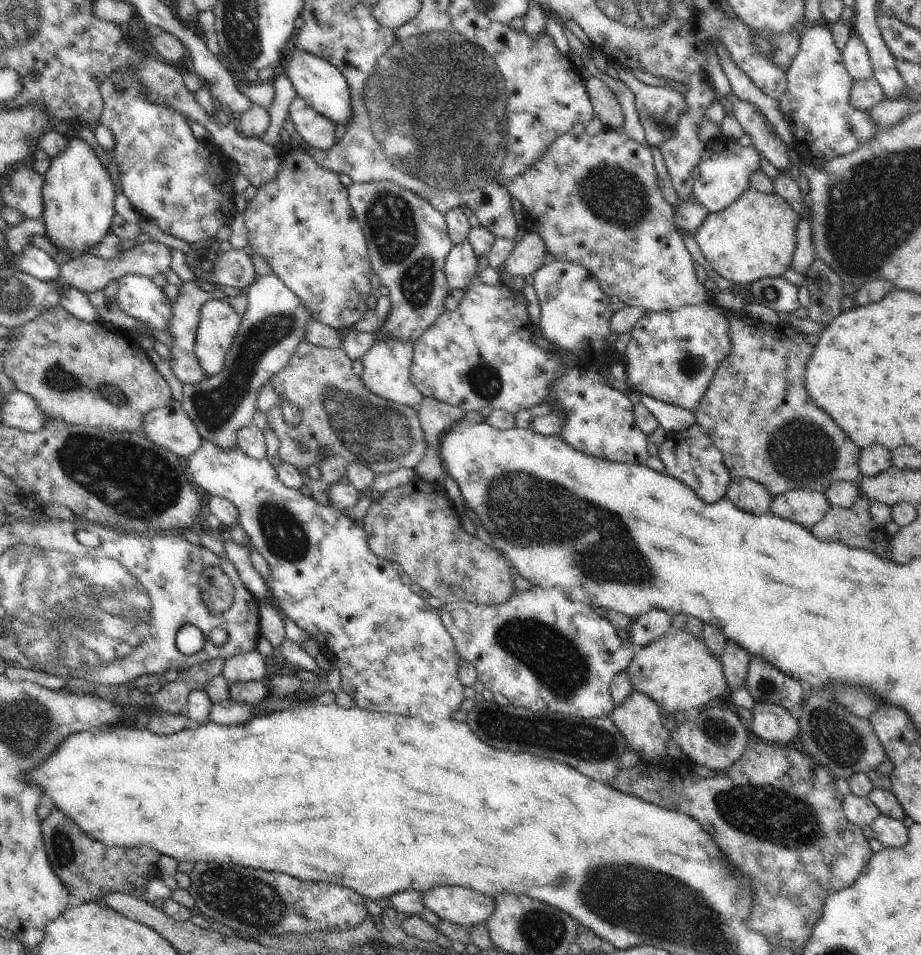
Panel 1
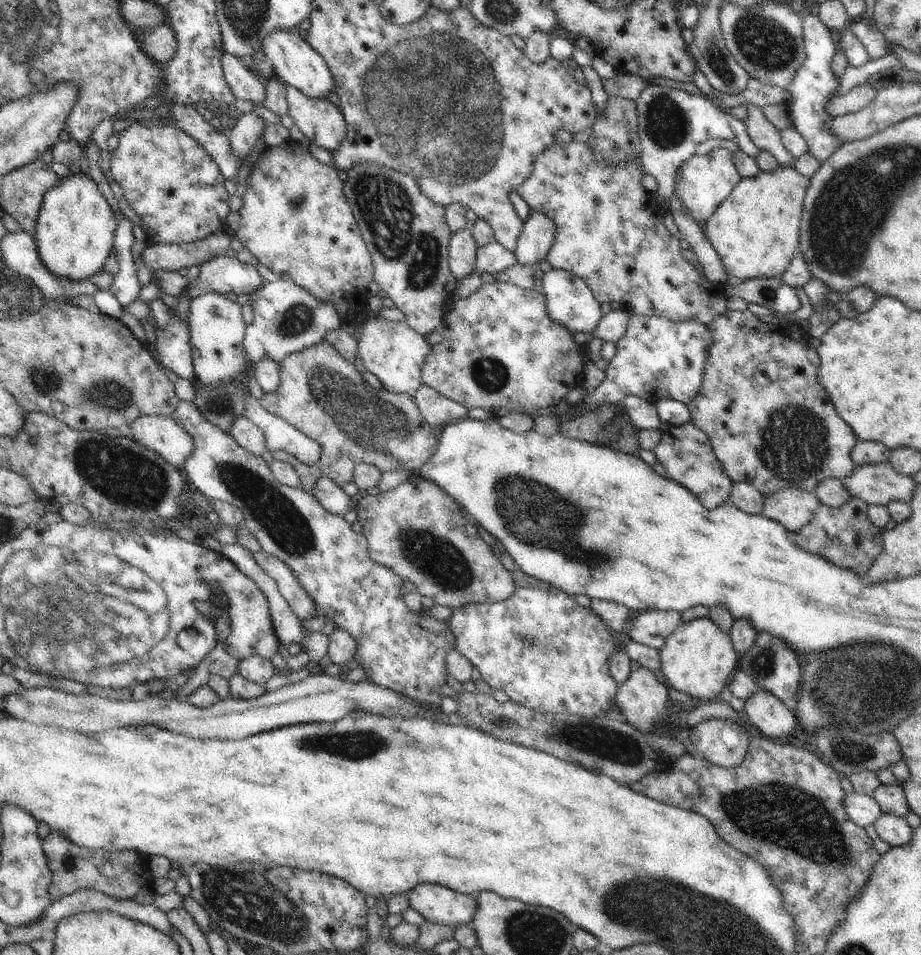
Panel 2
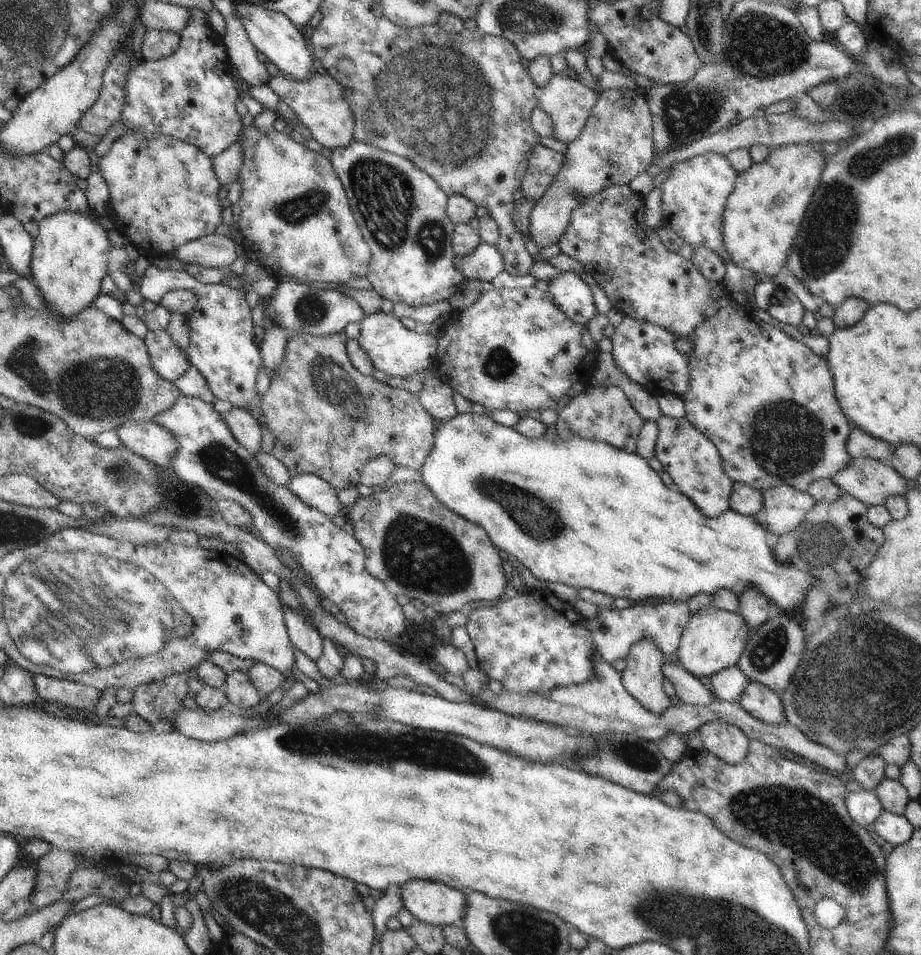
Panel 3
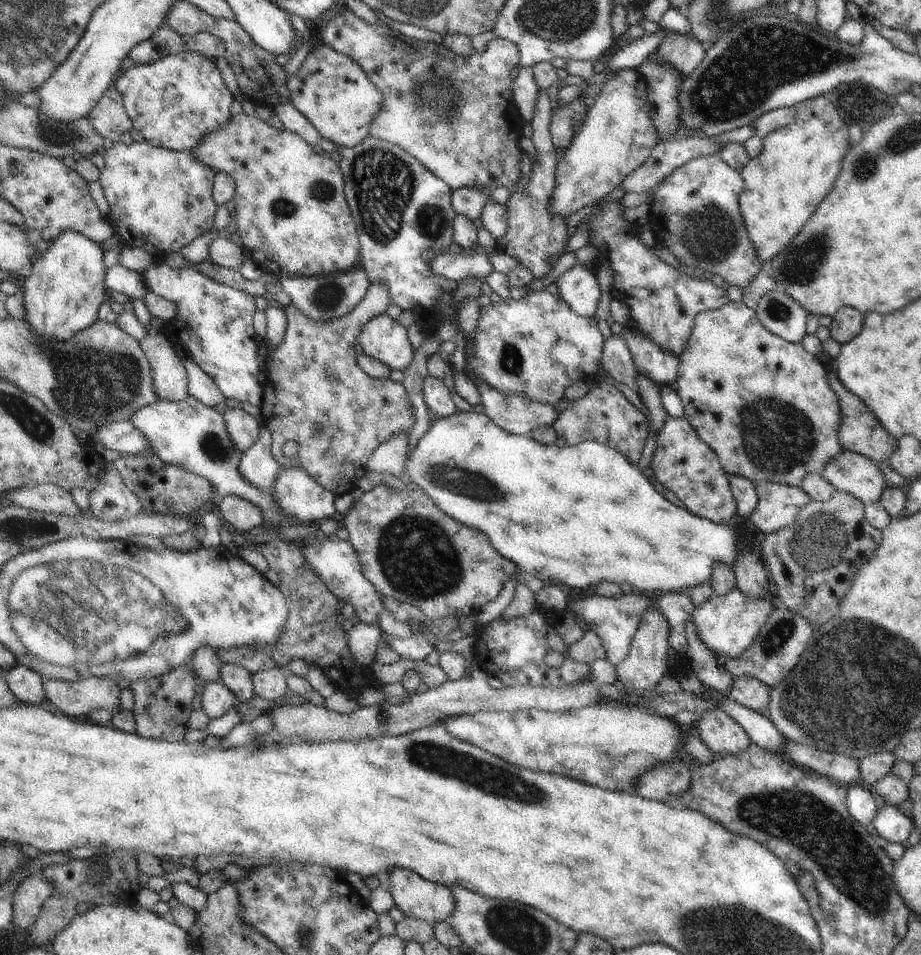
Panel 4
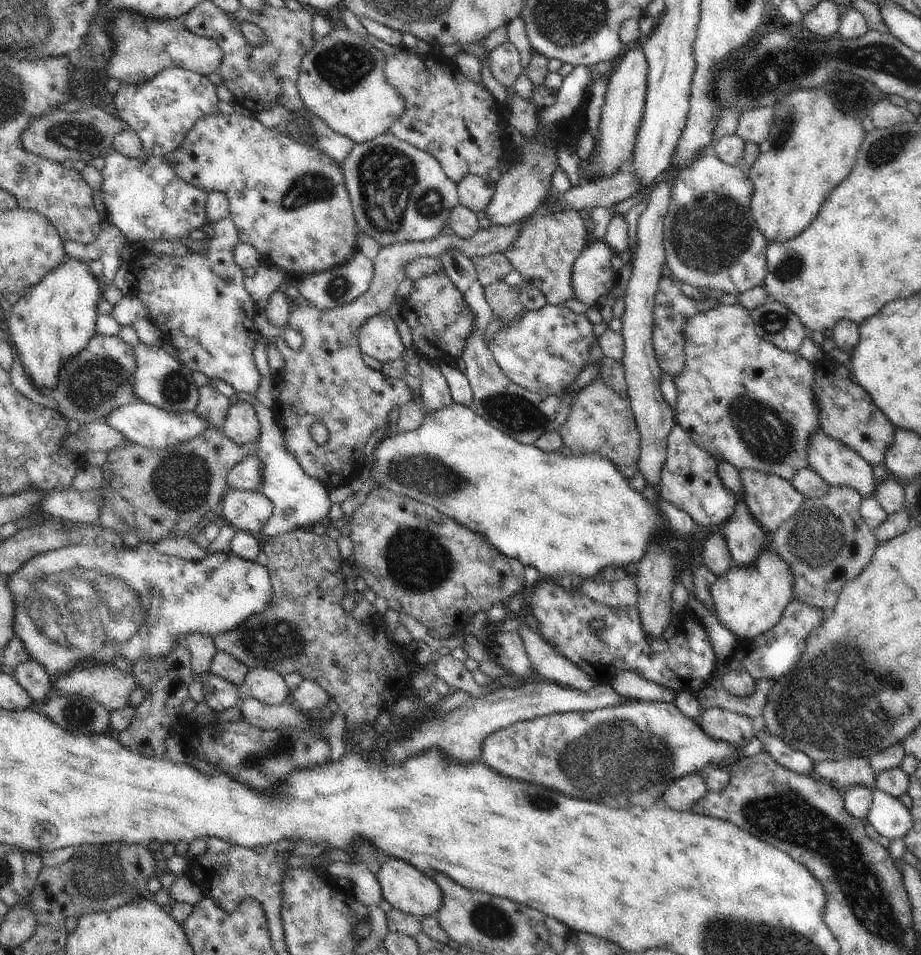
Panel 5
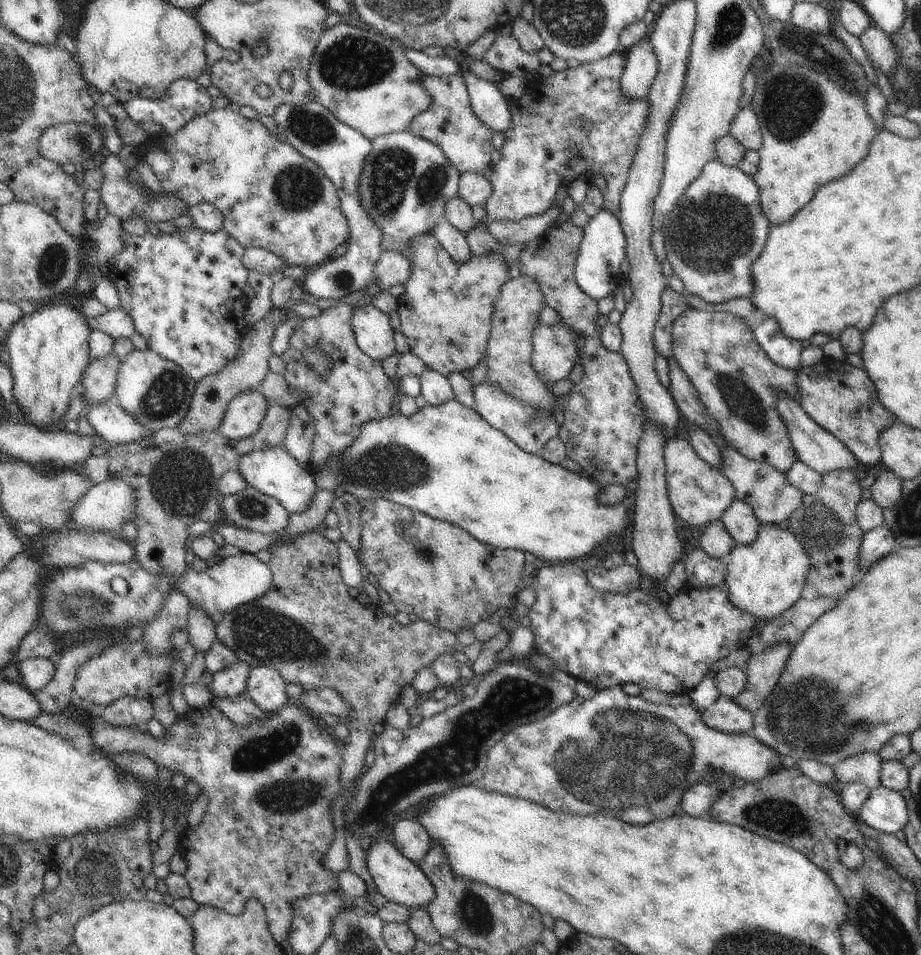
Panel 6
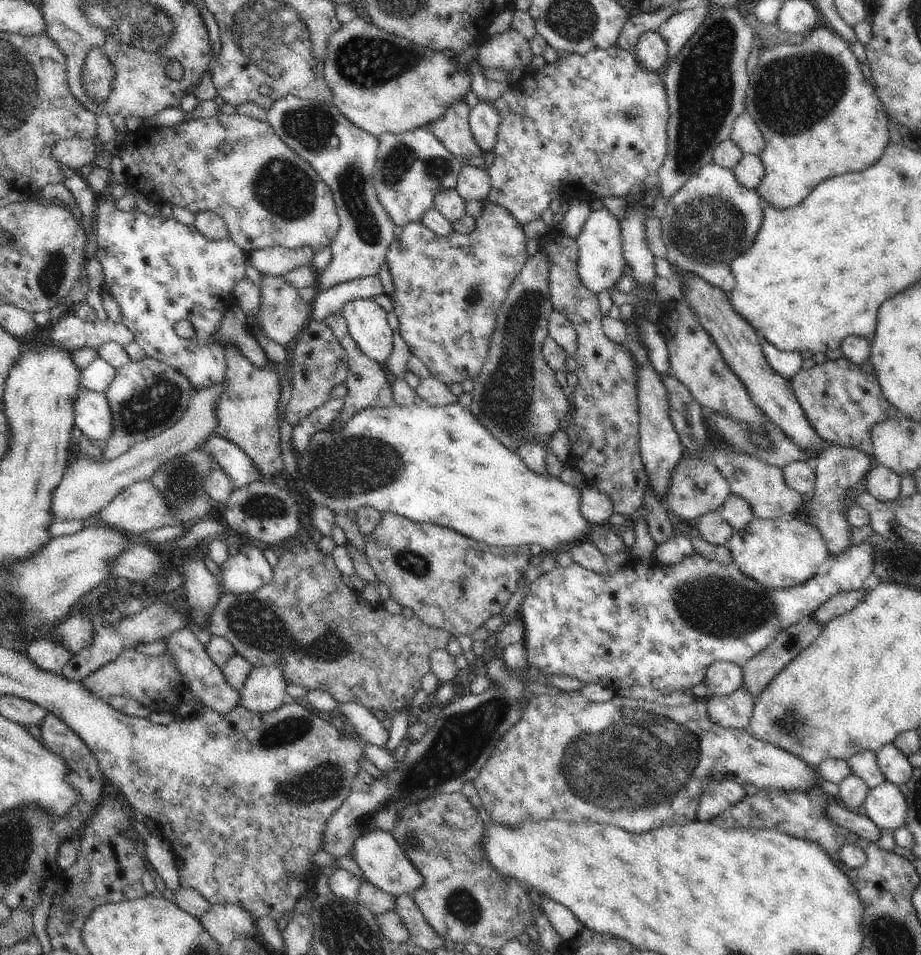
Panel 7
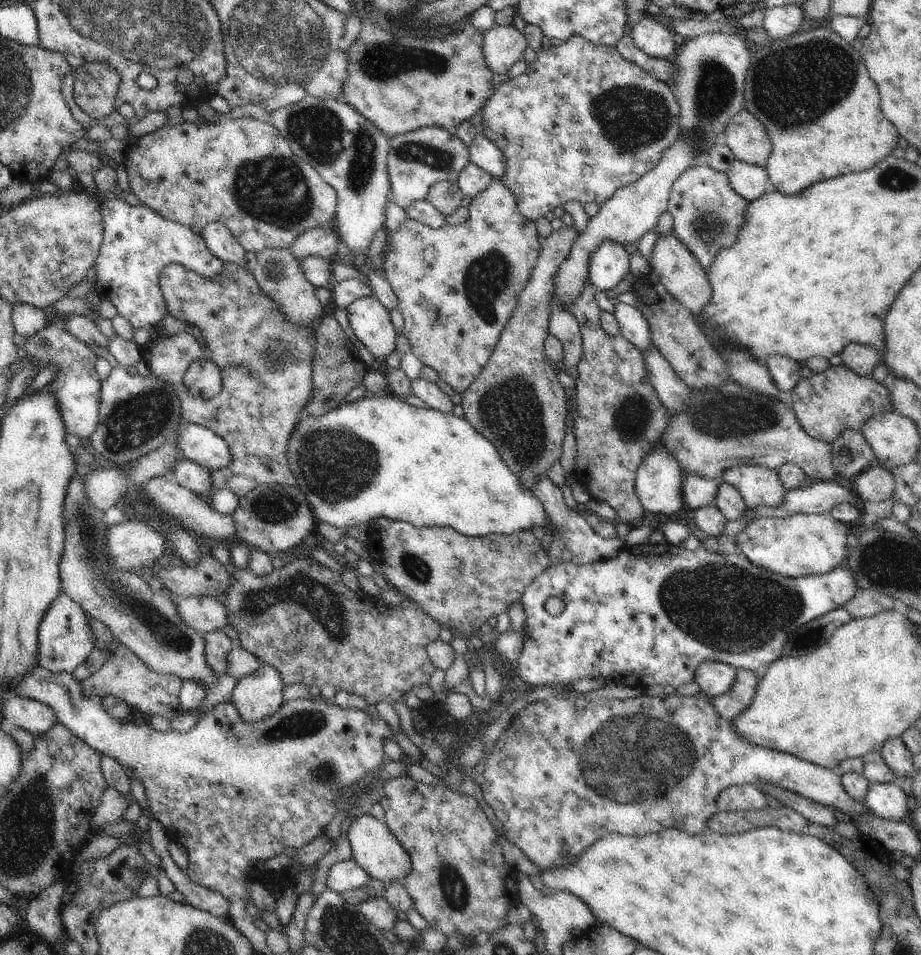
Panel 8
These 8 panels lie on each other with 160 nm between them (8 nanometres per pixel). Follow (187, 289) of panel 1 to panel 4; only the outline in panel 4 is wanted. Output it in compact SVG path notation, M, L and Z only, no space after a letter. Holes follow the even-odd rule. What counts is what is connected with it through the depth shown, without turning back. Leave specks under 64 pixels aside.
M161 332L147 334L139 340L140 348L151 366L157 398L180 402L189 397L189 378L184 363L174 353L170 343Z

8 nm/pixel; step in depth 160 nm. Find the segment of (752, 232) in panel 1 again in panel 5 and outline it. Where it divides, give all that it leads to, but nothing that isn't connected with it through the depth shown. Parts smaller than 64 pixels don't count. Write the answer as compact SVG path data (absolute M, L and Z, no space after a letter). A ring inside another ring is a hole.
M812 87L802 89L794 89L791 93L788 93L785 97L778 99L772 106L772 110L775 112L772 126L769 128L768 136L764 139L764 142L759 144L760 152L756 162L749 168L747 175L754 185L753 197L751 200L751 209L756 224L760 229L760 232L765 236L768 242L784 242L785 240L794 238L800 231L803 231L812 222L812 219L818 214L823 202L828 198L828 194L834 190L840 184L844 178L846 178L855 165L857 154L862 144L862 141L866 138L868 132L862 127L862 119L853 117L849 114L844 114L835 104L832 99L826 94L826 91L822 88Z

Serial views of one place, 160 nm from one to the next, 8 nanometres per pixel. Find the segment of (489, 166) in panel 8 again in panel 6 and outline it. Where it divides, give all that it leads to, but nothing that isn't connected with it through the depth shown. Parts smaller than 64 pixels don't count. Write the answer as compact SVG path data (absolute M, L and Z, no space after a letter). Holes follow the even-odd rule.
M472 72L462 76L467 84L472 110L478 120L493 130L494 134L503 133L511 123L507 98L494 82L477 78Z

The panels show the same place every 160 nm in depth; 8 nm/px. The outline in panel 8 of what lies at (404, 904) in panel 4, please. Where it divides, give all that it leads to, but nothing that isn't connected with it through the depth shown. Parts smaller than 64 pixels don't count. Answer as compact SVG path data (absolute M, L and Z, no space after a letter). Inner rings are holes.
M364 814L352 822L349 828L348 840L352 848L354 862L364 868L372 878L390 884L396 881L403 881L412 872L412 864L408 852L402 847L398 838L370 814Z

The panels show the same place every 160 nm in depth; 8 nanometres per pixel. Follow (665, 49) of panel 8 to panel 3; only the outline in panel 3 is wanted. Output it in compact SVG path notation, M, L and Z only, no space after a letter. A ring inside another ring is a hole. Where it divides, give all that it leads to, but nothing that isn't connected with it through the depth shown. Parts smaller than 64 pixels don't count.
M643 87L608 89L597 95L596 104L592 107L580 136L568 143L561 169L556 173L544 196L532 209L530 238L538 246L553 250L557 240L564 234L569 225L571 212L581 205L582 199L593 197L614 185L628 185L636 176L646 172L655 155L655 142L652 133L653 120L647 101L647 91Z

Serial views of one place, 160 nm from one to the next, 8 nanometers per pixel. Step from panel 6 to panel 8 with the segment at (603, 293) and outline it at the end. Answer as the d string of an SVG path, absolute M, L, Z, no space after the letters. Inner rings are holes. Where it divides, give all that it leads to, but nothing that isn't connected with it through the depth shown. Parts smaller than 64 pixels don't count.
M606 240L590 258L588 280L596 292L612 290L628 273L629 253L618 242Z

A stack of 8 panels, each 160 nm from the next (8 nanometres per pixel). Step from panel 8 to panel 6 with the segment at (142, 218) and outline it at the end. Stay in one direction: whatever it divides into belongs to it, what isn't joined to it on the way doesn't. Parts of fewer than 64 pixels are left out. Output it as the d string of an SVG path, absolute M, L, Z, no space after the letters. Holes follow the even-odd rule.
M198 227L179 228L175 232L158 233L152 235L148 230L142 236L130 234L128 231L122 231L122 240L124 241L123 249L120 250L111 261L107 276L118 289L120 297L120 308L134 321L135 332L142 334L148 343L148 349L153 350L160 358L168 359L175 362L189 377L196 382L207 377L209 374L219 373L229 362L232 362L240 352L243 336L250 330L251 325L244 318L246 312L247 301L246 294L243 291L244 286L248 284L248 269L243 266L243 252L245 248L228 234L223 228L215 233L206 232Z

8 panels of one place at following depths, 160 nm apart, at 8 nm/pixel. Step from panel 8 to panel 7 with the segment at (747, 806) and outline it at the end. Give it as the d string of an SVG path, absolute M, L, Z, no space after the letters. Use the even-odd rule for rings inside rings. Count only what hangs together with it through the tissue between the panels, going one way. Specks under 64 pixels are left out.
M734 778L728 780L712 780L701 794L697 810L698 821L711 821L727 808L738 804L746 796L744 786Z

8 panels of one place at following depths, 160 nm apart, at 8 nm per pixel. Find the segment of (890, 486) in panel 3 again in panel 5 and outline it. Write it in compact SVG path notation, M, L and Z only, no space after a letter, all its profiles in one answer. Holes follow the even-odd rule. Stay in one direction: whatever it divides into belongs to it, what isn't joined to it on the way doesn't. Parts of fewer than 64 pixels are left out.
M820 428L813 432L812 439L808 437L805 450L807 451L809 466L813 467L830 486L838 485L855 488L863 498L874 494L878 483L874 480L874 467L847 444L829 437Z

